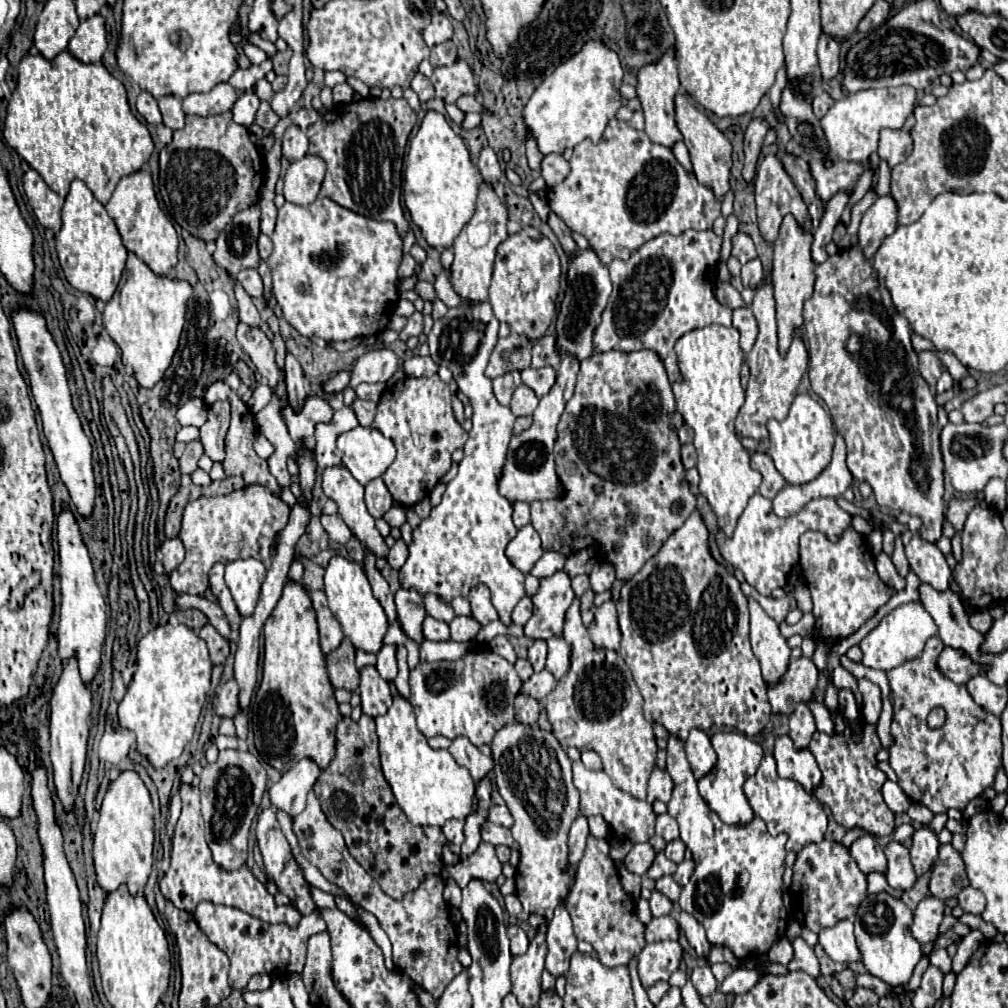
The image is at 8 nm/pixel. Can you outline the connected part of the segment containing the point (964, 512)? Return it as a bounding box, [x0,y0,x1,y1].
[946,497,986,531]

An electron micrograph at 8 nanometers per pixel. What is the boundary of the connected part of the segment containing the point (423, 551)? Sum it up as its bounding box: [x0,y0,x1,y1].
[400,301,526,625]

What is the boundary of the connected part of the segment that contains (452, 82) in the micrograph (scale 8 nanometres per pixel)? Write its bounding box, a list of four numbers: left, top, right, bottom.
[430,59,478,103]

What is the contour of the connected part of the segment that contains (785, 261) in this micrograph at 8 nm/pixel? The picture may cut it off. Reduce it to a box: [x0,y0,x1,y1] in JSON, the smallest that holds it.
[772,215,814,353]

